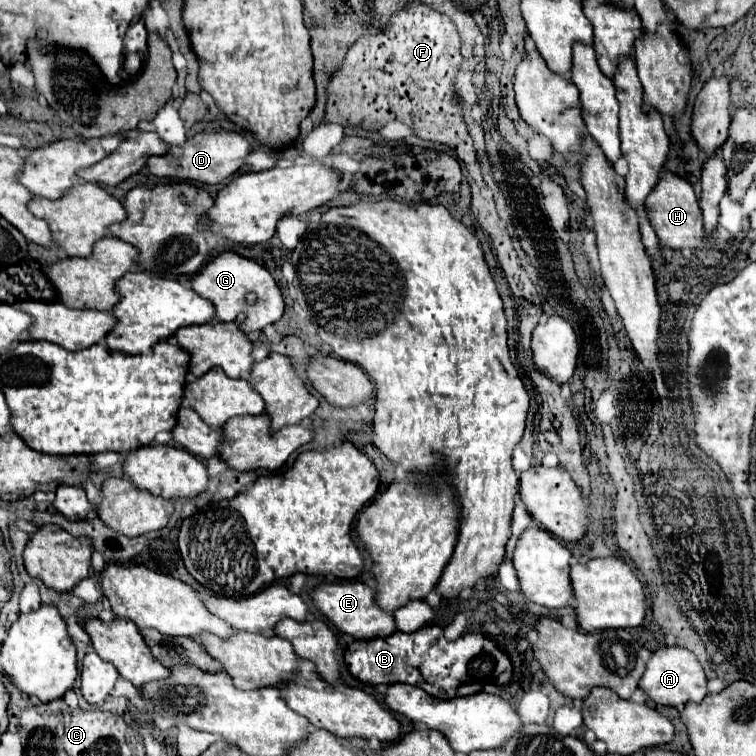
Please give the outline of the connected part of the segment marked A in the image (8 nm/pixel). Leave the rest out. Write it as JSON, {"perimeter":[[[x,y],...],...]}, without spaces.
{"perimeter":[[[661,647],[647,663],[647,671],[639,681],[639,687],[657,703],[669,707],[681,707],[687,701],[703,701],[707,695],[707,677],[693,653],[683,647]]]}

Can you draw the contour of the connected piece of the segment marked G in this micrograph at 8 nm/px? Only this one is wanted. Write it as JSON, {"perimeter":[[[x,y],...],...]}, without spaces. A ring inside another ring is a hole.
{"perimeter":[[[227,251],[227,253],[221,253],[217,255],[215,259],[211,259],[195,277],[193,277],[193,289],[215,303],[217,307],[217,319],[219,321],[233,321],[239,313],[245,313],[247,319],[245,323],[241,325],[243,331],[251,333],[251,331],[261,331],[263,327],[267,325],[273,325],[281,319],[283,311],[285,311],[285,303],[283,303],[283,295],[281,295],[281,289],[277,287],[275,279],[271,277],[271,273],[251,261],[251,259],[245,259],[233,251]],[[247,293],[255,293],[255,301],[249,303],[245,297]]]}

